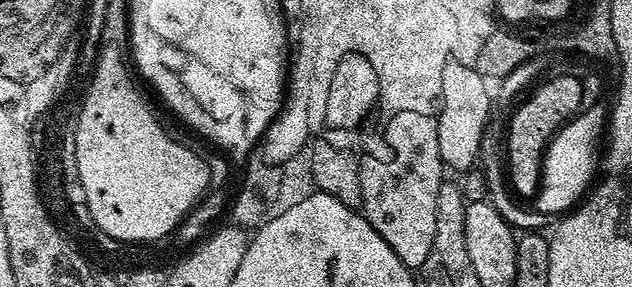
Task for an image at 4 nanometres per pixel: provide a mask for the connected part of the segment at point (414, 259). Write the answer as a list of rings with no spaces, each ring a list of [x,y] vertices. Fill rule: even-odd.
[[[401,113],[388,129],[389,141],[392,142],[393,150],[397,151],[397,157],[390,162],[389,167],[374,167],[366,171],[359,209],[369,220],[371,227],[375,227],[379,235],[383,235],[383,243],[387,243],[391,251],[395,251],[395,255],[410,271],[416,271],[427,259],[431,252],[431,242],[435,239],[435,203],[439,199],[439,187],[443,183],[439,133],[434,132],[431,121],[417,113]],[[415,161],[417,181],[395,181],[395,169],[415,167]]]

